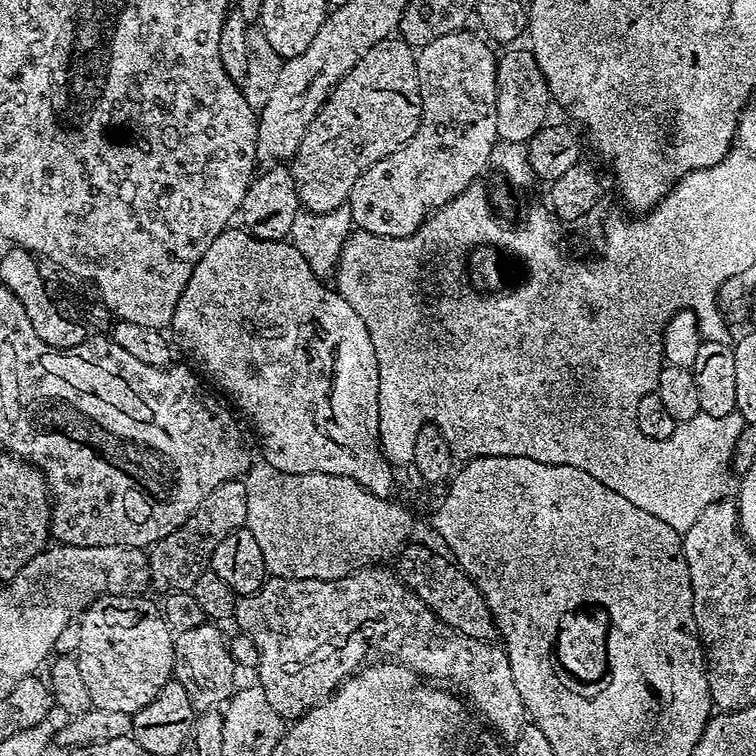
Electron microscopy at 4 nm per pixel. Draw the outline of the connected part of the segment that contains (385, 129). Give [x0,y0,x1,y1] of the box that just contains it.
[290,38,419,212]

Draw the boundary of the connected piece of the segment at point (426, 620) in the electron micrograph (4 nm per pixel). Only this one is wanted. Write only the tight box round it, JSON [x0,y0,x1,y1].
[234,566,526,742]

